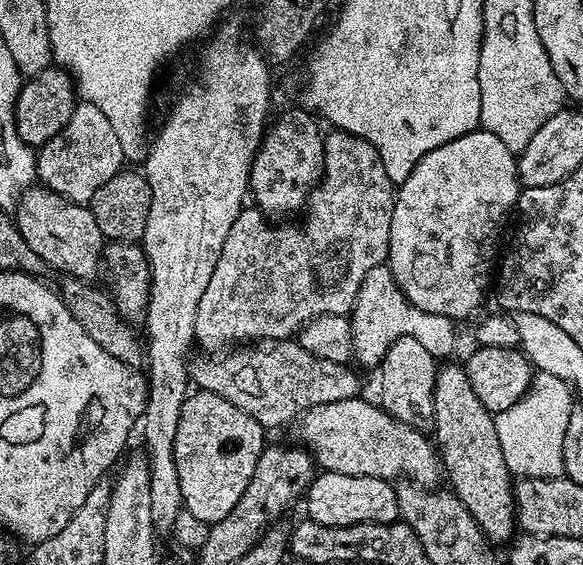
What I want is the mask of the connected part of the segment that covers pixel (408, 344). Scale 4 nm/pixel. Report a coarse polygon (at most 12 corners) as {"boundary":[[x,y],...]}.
{"boundary":[[416,336],[380,363],[385,412],[412,428],[436,423],[438,360]]}

